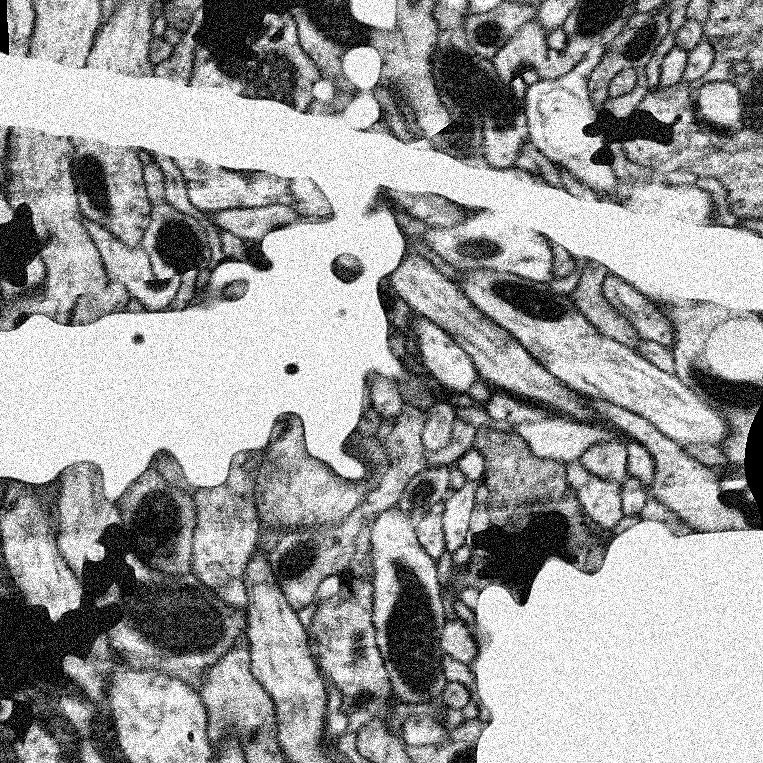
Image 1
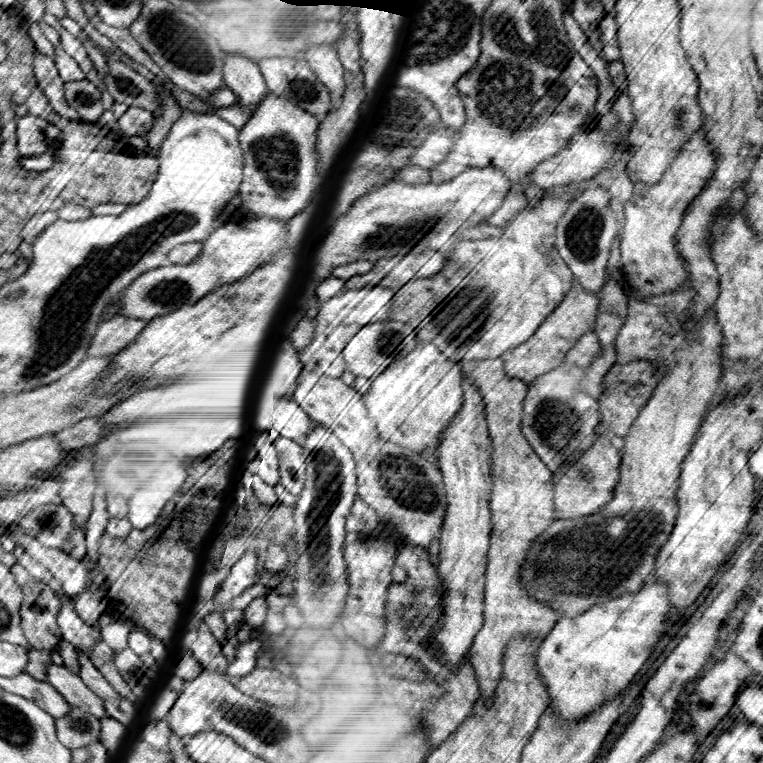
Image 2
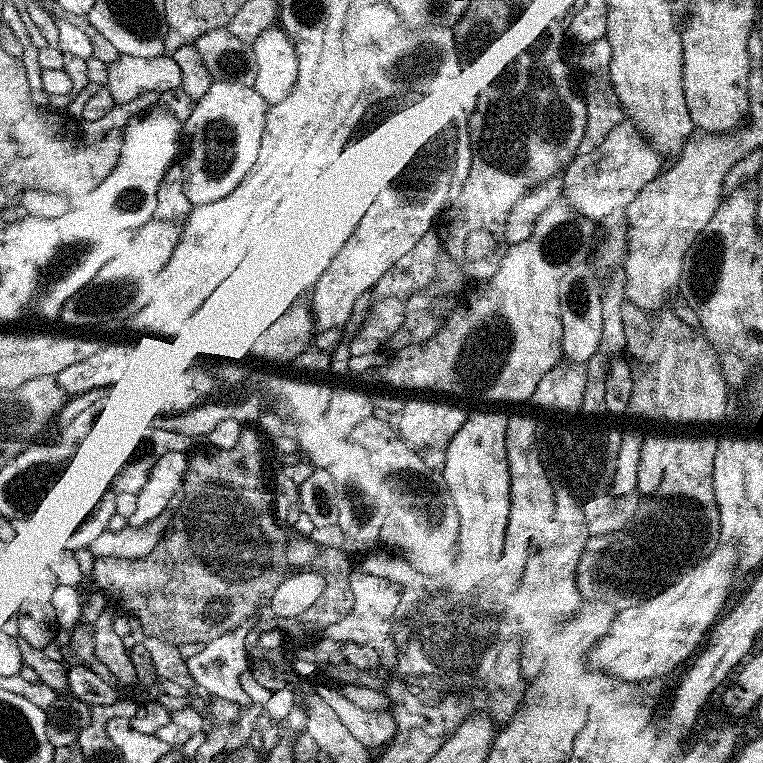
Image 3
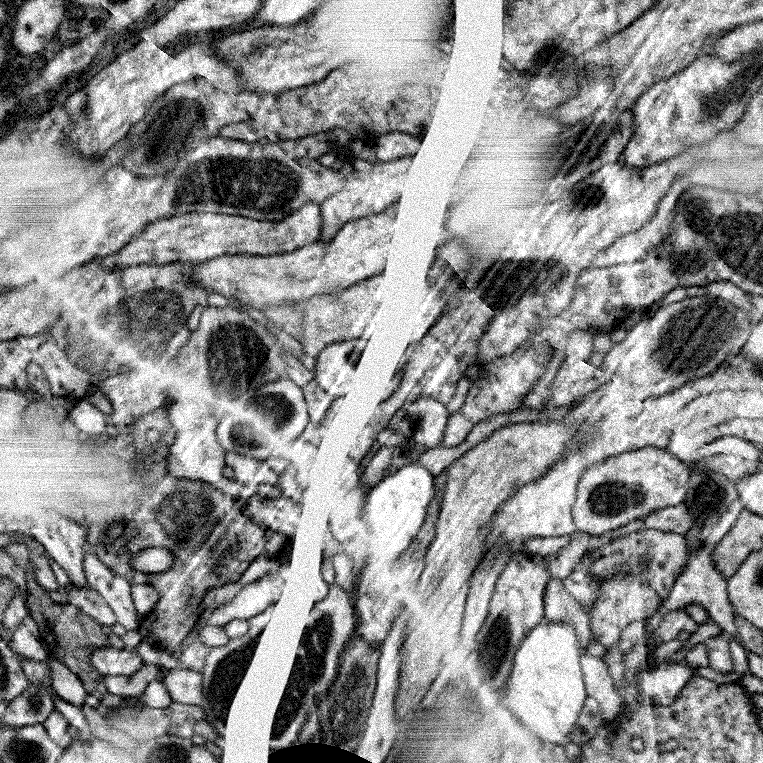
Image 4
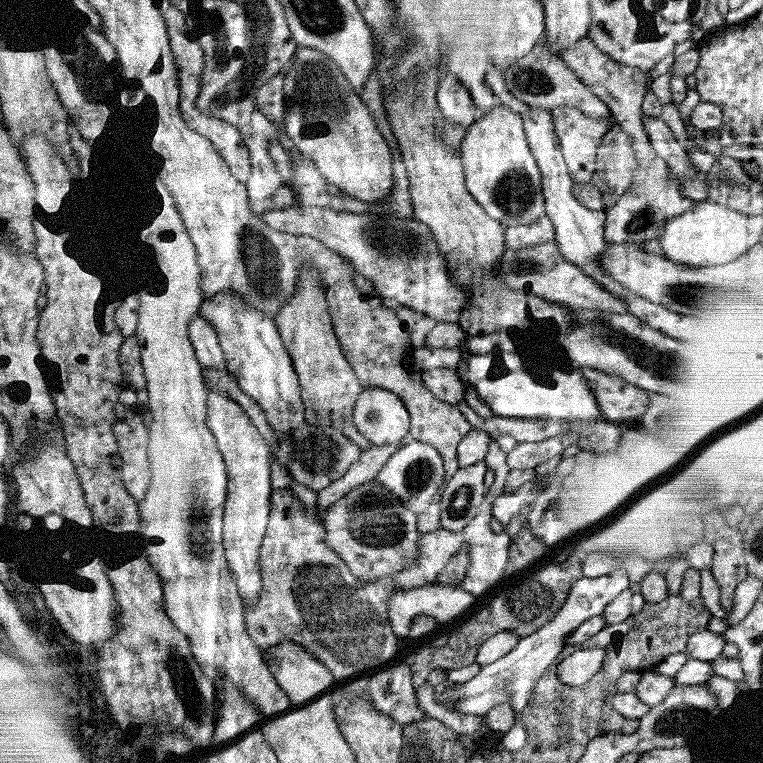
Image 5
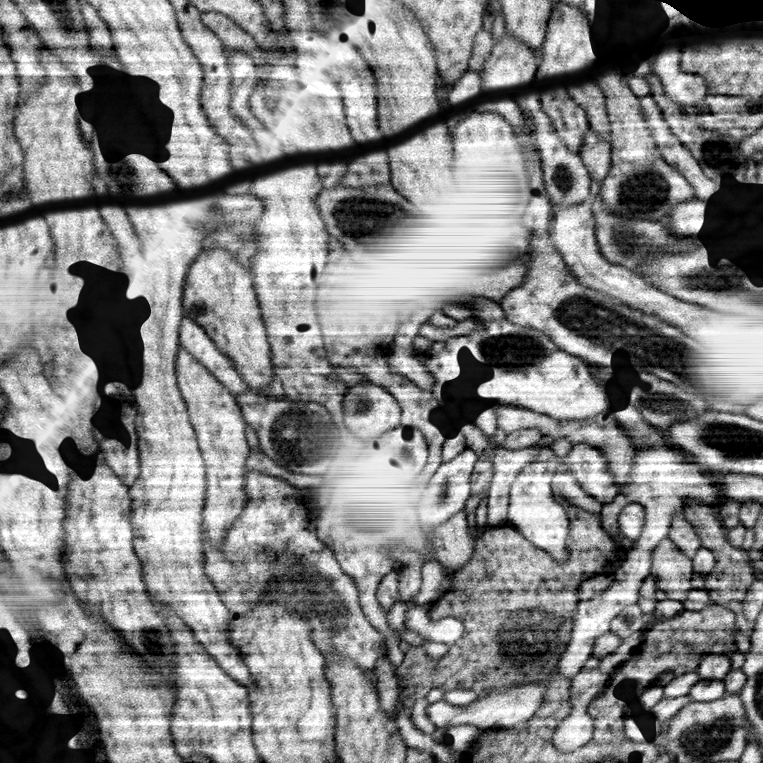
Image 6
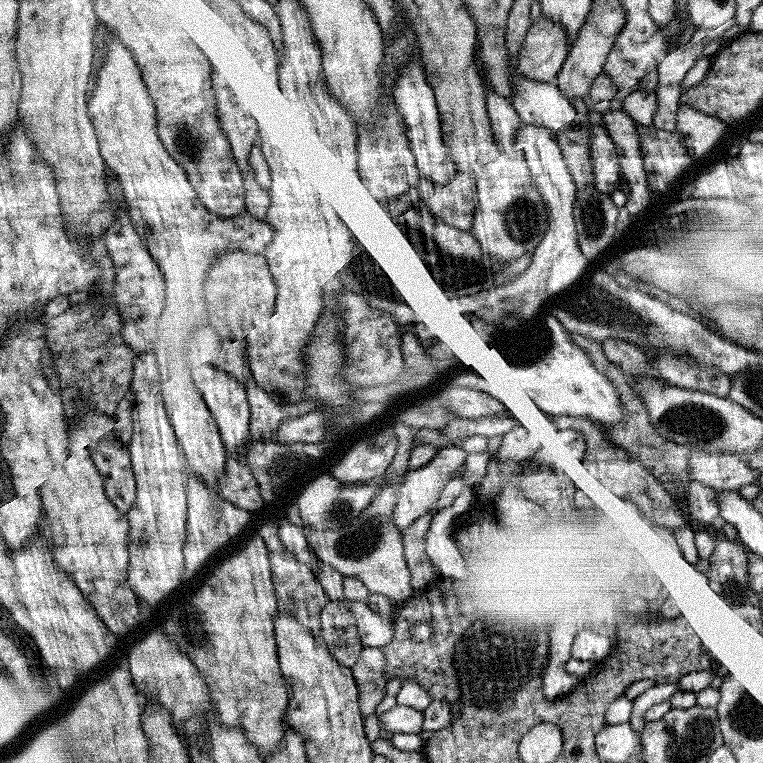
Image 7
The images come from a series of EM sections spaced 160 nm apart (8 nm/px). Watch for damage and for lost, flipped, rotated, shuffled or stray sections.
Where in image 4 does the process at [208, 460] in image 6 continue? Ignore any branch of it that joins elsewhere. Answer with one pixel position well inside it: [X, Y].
[196, 236]

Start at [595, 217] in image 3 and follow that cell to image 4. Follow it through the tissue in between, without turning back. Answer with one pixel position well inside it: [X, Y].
[688, 108]

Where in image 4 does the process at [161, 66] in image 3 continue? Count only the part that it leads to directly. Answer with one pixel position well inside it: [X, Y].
[698, 582]

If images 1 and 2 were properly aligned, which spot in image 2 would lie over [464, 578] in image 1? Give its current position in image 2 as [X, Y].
[264, 526]

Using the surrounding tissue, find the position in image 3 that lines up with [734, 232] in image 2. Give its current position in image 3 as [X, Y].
[719, 274]

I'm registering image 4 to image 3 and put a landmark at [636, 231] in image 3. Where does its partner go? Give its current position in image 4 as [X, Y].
[581, 128]

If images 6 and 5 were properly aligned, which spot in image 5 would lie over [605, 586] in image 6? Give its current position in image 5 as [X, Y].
[602, 563]

